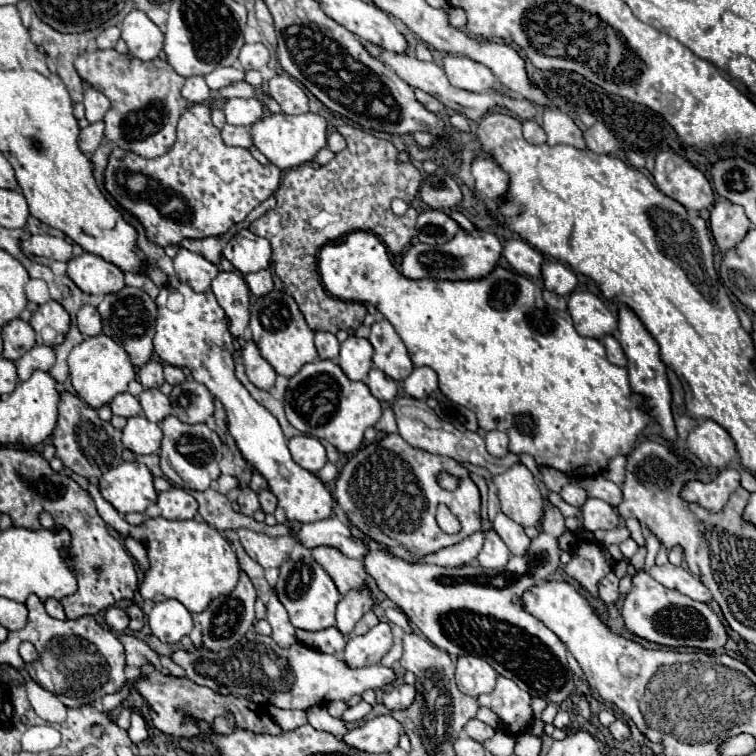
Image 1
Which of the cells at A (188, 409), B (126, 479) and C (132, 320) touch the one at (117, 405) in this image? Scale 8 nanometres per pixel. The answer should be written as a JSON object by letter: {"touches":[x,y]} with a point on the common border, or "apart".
{"A":"apart","B":"apart","C":"apart"}

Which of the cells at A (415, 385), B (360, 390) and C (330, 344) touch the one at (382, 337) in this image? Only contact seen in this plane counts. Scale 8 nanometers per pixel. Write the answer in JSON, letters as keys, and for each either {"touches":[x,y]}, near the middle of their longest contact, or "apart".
{"A":{"touches":[408,376]},"B":"apart","C":"apart"}

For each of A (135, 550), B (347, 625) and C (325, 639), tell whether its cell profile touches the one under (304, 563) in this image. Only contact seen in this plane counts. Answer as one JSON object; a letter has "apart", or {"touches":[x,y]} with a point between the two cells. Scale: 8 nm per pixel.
{"A":"apart","B":{"touches":[335,609]},"C":{"touches":[315,630]}}

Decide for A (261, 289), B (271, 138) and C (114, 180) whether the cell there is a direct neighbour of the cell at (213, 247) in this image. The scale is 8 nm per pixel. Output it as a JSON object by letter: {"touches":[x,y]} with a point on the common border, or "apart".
{"A":"apart","B":"apart","C":{"touches":[197,238]}}

